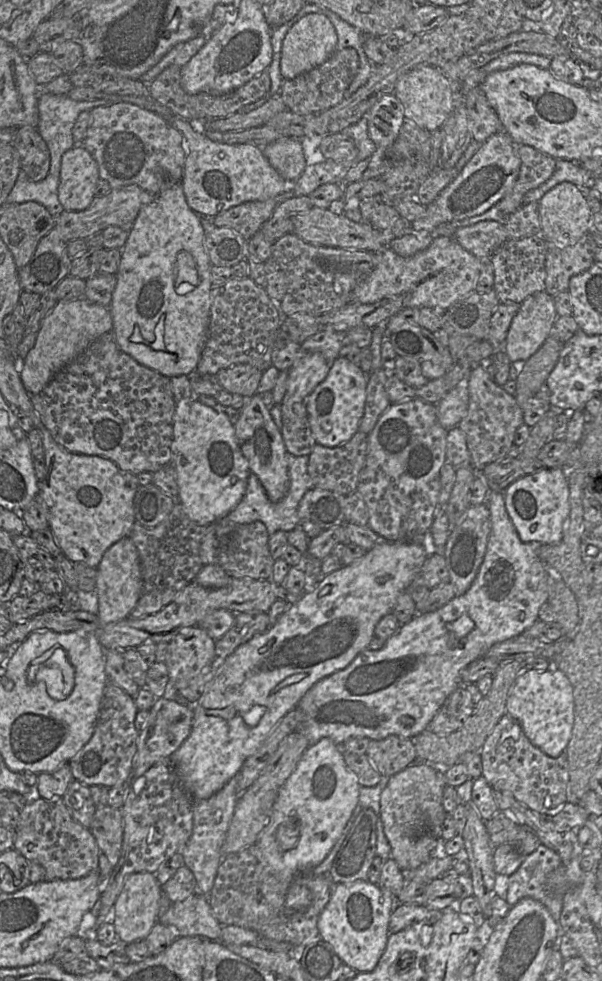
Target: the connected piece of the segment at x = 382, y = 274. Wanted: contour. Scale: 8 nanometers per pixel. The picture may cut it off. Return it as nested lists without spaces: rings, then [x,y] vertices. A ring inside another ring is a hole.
[[[447,236],[435,238],[426,249],[410,257],[402,257],[390,247],[369,252],[375,252],[376,264],[371,274],[354,289],[351,302],[375,303],[392,295],[400,295],[404,308],[448,309],[475,291],[483,263],[453,237]]]

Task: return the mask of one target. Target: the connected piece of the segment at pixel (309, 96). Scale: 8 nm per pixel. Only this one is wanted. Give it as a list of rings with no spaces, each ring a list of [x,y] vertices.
[[[354,48],[336,49],[334,54],[320,66],[293,79],[285,79],[280,95],[288,110],[300,115],[316,114],[341,103],[345,91],[355,78],[359,67],[359,55]]]

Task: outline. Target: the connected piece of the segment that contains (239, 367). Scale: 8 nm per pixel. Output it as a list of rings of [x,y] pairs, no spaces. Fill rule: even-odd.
[[[237,364],[217,373],[223,389],[241,396],[257,393],[262,374],[263,371],[250,364]]]

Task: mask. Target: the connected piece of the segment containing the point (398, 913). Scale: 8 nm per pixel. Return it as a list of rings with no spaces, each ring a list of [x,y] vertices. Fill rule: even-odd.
[[[397,900],[397,907],[390,915],[388,930],[389,934],[397,933],[399,931],[405,930],[411,926],[422,924],[424,925],[434,925],[442,917],[442,911],[439,910],[429,910],[425,906],[409,906],[399,904]]]

